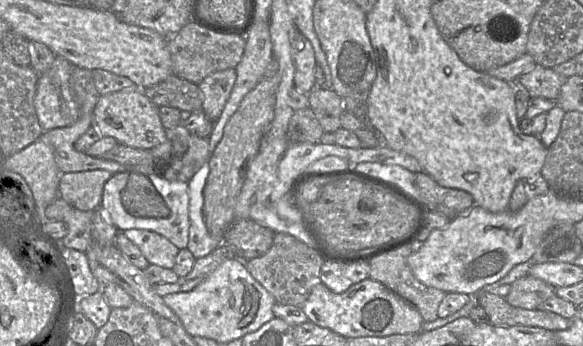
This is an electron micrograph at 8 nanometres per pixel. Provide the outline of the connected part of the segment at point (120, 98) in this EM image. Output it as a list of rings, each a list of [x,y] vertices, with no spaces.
[[[141,89],[100,95],[93,112],[93,124],[102,137],[113,137],[119,144],[138,149],[152,149],[166,140],[159,107],[152,103]]]

